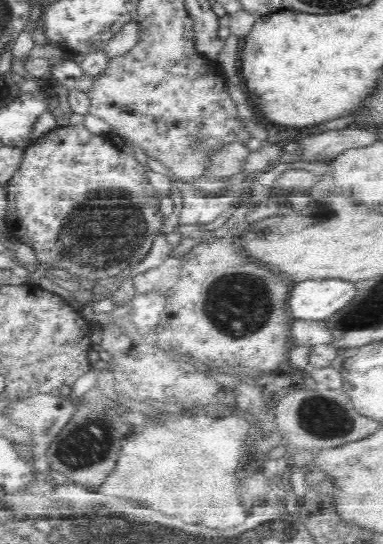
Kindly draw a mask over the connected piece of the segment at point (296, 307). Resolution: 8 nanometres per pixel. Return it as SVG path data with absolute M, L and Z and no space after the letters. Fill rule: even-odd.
M315 278L293 288L289 307L297 319L327 321L359 293L357 282L343 278Z

